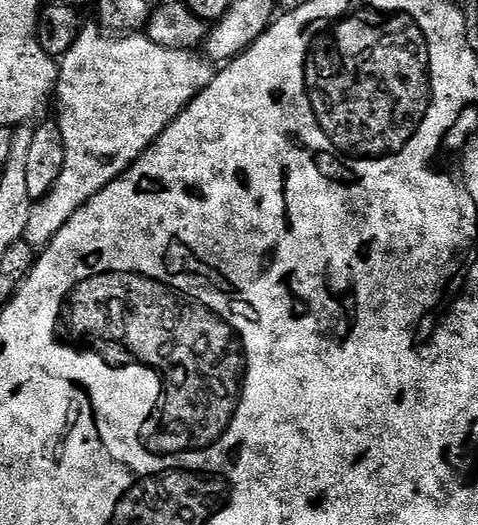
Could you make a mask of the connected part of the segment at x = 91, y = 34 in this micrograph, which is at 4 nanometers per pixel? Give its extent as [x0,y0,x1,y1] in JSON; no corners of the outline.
[24,24,216,251]

